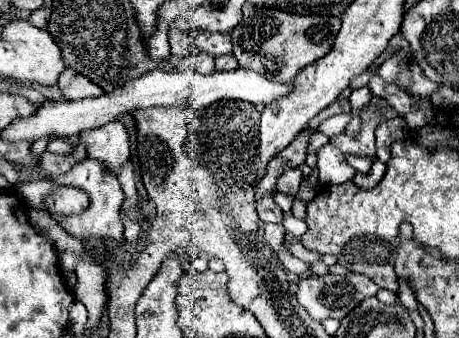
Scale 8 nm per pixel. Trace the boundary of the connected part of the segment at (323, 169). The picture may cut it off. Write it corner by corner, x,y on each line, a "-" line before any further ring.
327,142
323,148
315,152
317,156
317,172
321,184
343,184
353,180
355,170
345,162
345,156

